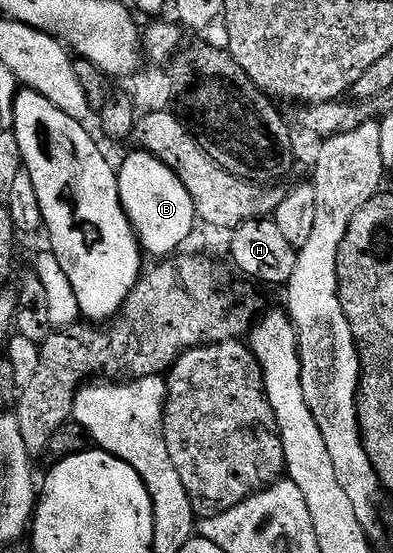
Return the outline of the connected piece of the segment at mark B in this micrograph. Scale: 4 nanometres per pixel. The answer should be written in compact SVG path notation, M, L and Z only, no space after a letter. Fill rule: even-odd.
M133 151L117 166L118 190L124 211L138 237L138 244L154 259L177 254L196 226L196 214L188 187L160 159L150 153Z

